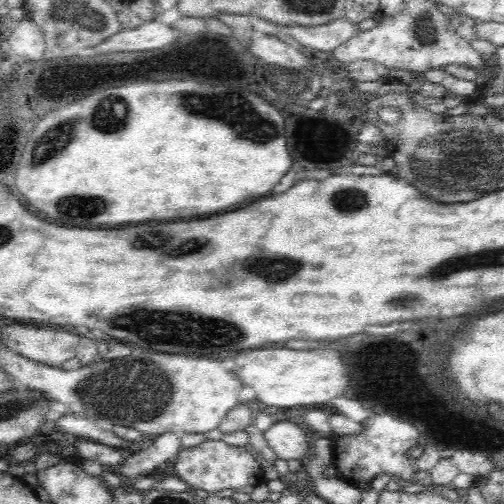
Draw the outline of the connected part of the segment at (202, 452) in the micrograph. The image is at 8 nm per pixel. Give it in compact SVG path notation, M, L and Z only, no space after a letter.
M224 439L208 440L190 450L181 450L175 461L175 474L178 475L191 490L200 488L206 492L218 490L241 491L244 486L256 486L264 481L263 468L254 460L252 454L244 446L228 445Z

